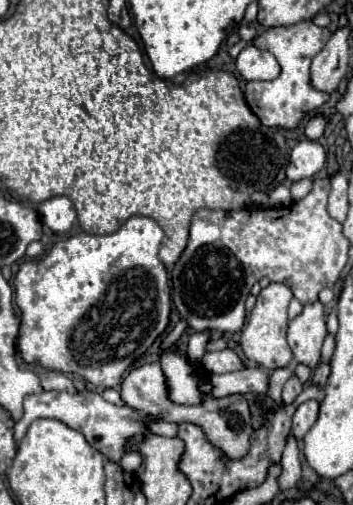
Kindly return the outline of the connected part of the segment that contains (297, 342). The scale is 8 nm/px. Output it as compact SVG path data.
M319 301L303 307L303 313L289 323L287 343L293 351L293 359L311 369L319 365L321 345L327 335L325 309Z

